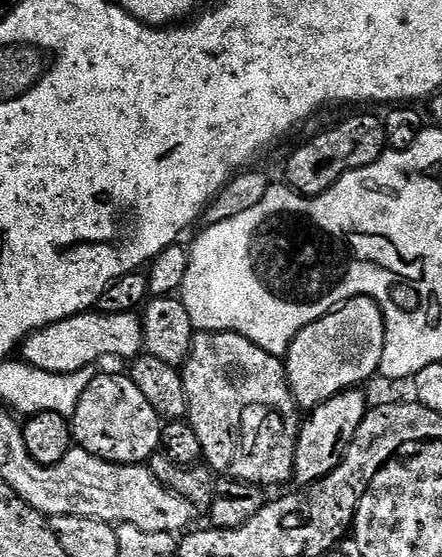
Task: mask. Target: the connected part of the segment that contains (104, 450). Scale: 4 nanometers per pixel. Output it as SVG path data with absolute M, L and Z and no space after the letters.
M99 374L91 382L91 386L87 386L87 390L83 390L83 398L79 398L79 406L71 417L71 427L76 447L87 450L93 456L103 458L112 464L144 465L161 447L163 418L157 413L155 406L151 406L151 402L147 402L147 398L143 398L139 386L135 386L135 382L130 380L128 375L105 376L105 374Z

